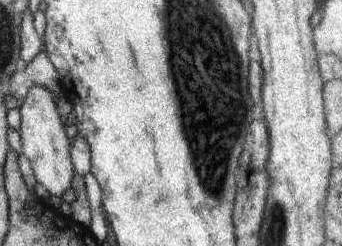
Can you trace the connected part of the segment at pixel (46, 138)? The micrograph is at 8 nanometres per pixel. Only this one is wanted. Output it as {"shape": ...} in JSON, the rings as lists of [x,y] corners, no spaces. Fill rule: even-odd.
{"shape":[[[34,85],[30,87],[26,98],[21,102],[21,136],[23,154],[30,160],[32,170],[38,183],[50,194],[50,202],[57,204],[62,201],[62,194],[72,186],[75,168],[69,155],[71,131],[60,121],[56,111],[56,97],[46,87]]]}

